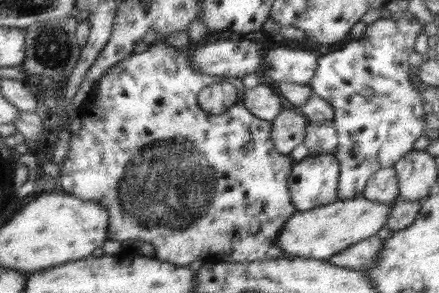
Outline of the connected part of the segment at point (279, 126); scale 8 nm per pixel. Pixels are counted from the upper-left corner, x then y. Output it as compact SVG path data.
M284 106L271 121L271 136L276 150L280 154L290 154L294 147L302 144L309 122L300 108Z

